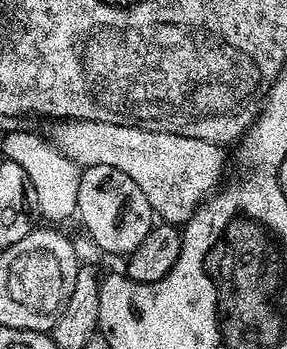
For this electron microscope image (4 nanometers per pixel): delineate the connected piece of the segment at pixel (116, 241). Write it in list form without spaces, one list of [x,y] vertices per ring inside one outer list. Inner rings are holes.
[[[89,166],[79,175],[77,218],[87,225],[87,234],[107,254],[126,256],[135,251],[137,244],[149,236],[153,227],[153,211],[149,200],[133,184],[125,172],[108,166]]]

